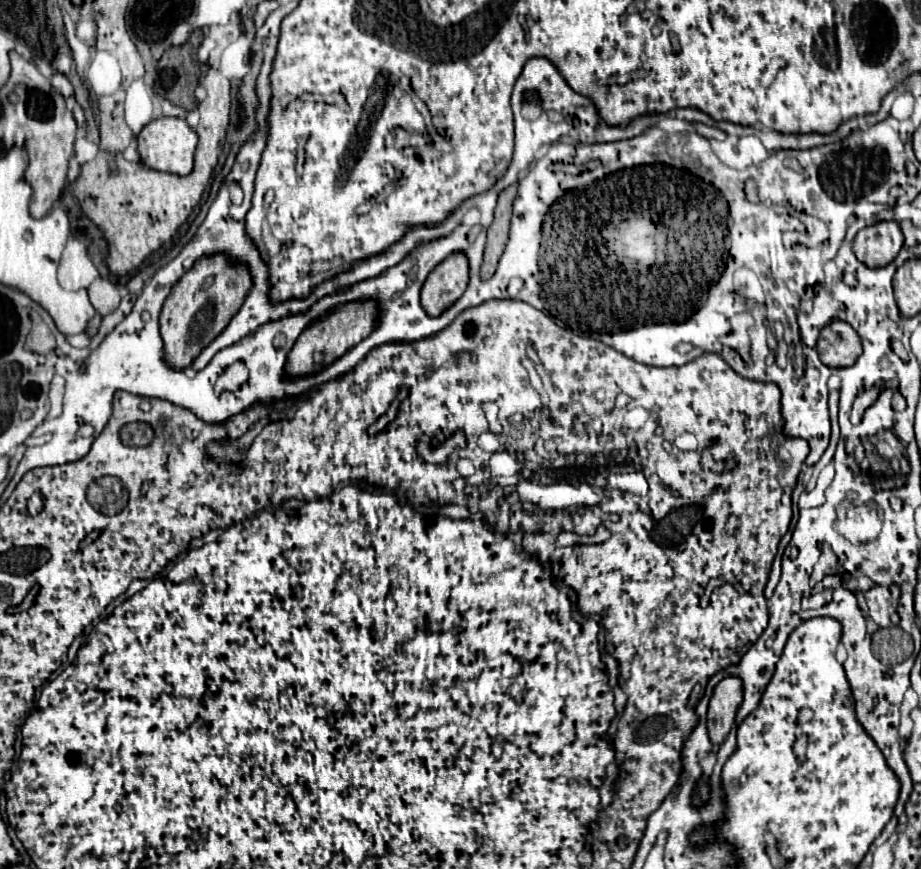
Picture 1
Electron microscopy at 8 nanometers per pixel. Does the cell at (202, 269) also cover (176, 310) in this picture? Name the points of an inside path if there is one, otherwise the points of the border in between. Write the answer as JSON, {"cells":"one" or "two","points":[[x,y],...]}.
{"cells":"one","points":[[188,291]]}

